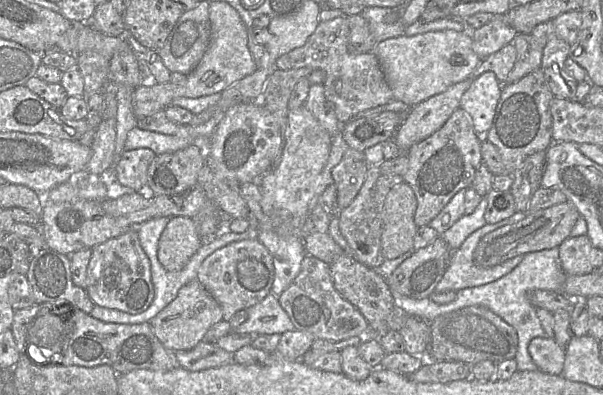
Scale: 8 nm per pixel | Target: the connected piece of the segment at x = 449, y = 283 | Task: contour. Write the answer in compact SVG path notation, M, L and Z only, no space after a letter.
M528 211L516 212L509 218L495 224L486 224L470 234L458 249L452 251L449 265L434 291L440 294L478 287L494 282L510 273L523 261L525 255L518 255L494 267L483 268L474 263L473 254L478 243L486 234L500 227L515 224L529 214Z

